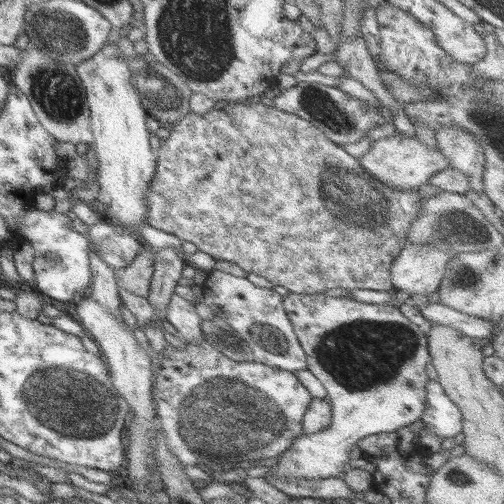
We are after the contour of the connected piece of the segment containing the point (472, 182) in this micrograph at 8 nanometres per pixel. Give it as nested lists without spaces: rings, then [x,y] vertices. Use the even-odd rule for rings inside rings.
[[[442,126],[434,133],[436,147],[451,170],[464,174],[468,191],[482,192],[483,157],[472,134],[462,128]]]

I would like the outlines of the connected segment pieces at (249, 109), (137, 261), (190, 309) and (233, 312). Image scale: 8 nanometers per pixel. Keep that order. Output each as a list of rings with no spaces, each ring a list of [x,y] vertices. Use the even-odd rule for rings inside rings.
[[[221,103],[205,114],[187,113],[172,123],[170,135],[160,140],[159,148],[155,151],[156,167],[154,178],[146,190],[146,224],[151,228],[161,230],[186,240],[196,246],[196,250],[207,254],[213,260],[225,260],[239,266],[245,274],[255,274],[268,280],[273,286],[280,286],[292,294],[316,294],[335,288],[343,290],[373,290],[377,292],[392,292],[389,268],[393,264],[399,249],[405,242],[405,233],[417,214],[420,200],[416,190],[391,190],[371,178],[359,166],[357,159],[331,142],[322,132],[310,122],[295,114],[277,110],[275,107],[261,103]]]
[[[141,249],[129,265],[114,271],[116,286],[141,298],[149,295],[149,281],[153,273],[154,253]]]
[[[173,293],[164,310],[164,318],[177,331],[177,340],[186,344],[199,344],[202,335],[199,324],[202,320],[196,314],[194,304],[189,304]]]
[[[212,270],[200,286],[205,306],[212,308],[214,316],[225,321],[251,351],[253,362],[290,373],[306,369],[306,358],[293,333],[289,318],[281,304],[281,296],[272,289],[253,286],[245,277],[238,278]]]

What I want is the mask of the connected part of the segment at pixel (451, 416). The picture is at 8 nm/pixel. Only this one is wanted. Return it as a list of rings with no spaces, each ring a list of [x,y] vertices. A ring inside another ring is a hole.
[[[427,380],[425,385],[425,411],[419,418],[427,432],[439,440],[454,437],[461,432],[462,420],[459,410],[435,381]]]

